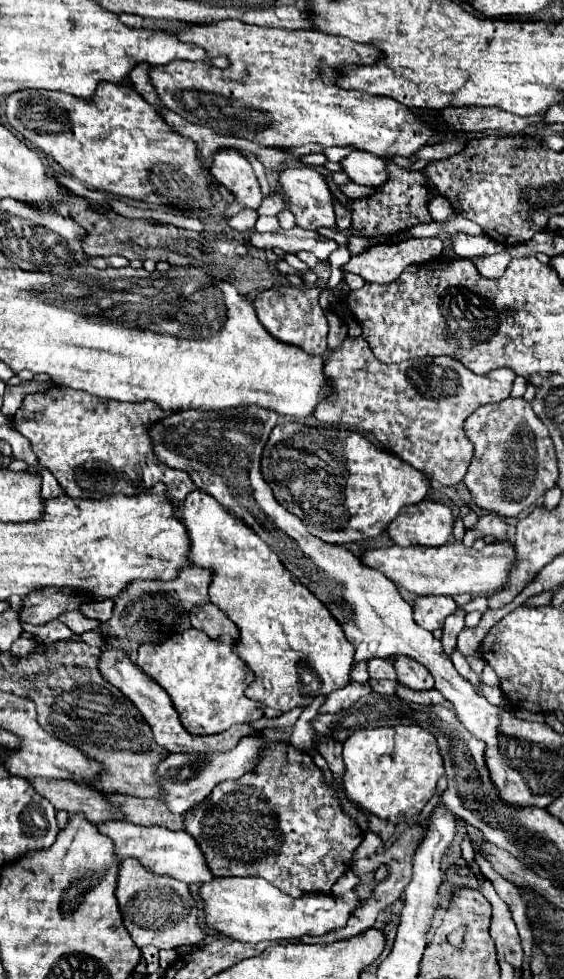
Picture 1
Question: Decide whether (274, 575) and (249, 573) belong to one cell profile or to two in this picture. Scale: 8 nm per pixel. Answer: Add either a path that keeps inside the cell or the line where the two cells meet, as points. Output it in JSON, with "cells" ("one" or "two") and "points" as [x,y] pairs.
{"cells":"one","points":[[262,573]]}

